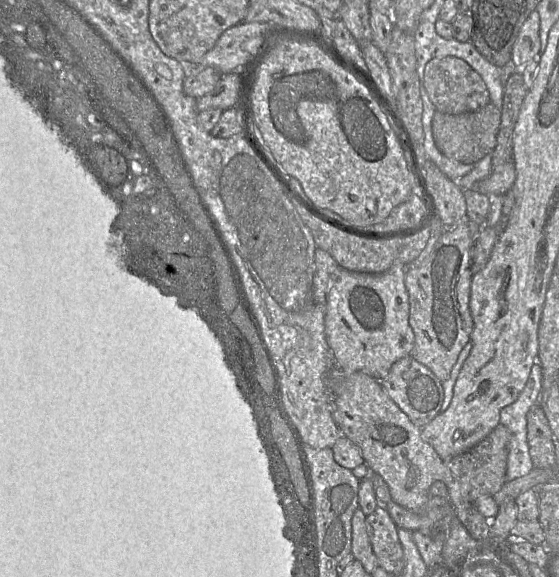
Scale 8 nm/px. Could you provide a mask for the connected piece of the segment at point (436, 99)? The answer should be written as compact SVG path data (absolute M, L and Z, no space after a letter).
M447 56L428 61L424 70L424 85L435 108L443 113L473 112L490 103L490 93L482 77L458 57Z

